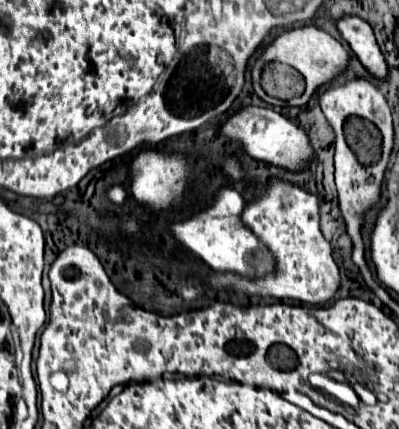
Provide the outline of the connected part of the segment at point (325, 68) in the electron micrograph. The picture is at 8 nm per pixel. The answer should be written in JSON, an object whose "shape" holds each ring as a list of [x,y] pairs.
{"shape":[[[308,25],[308,27],[296,27],[292,31],[278,35],[266,47],[266,51],[262,53],[262,57],[258,61],[280,61],[302,73],[302,77],[306,79],[306,91],[302,97],[286,101],[286,105],[292,107],[292,105],[306,105],[318,87],[332,83],[340,73],[344,73],[350,63],[350,53],[344,49],[344,45],[338,39],[334,39],[332,35],[328,35],[326,31],[322,31],[314,25]]]}

